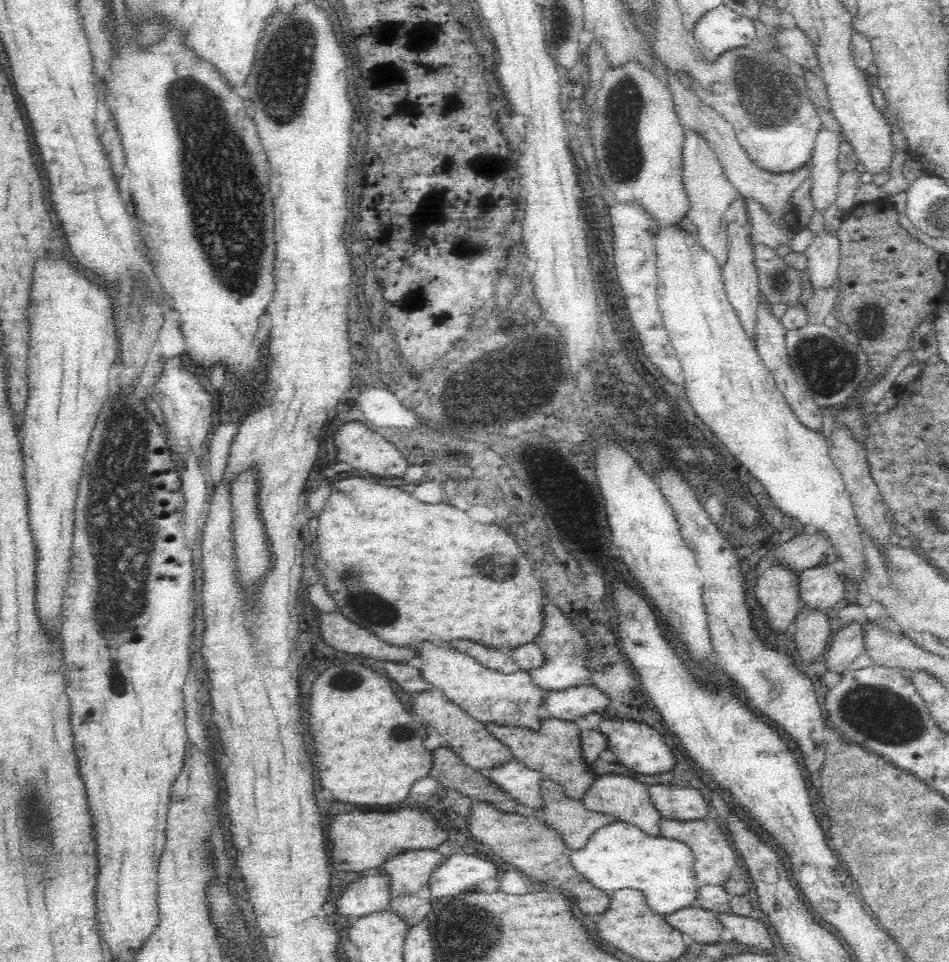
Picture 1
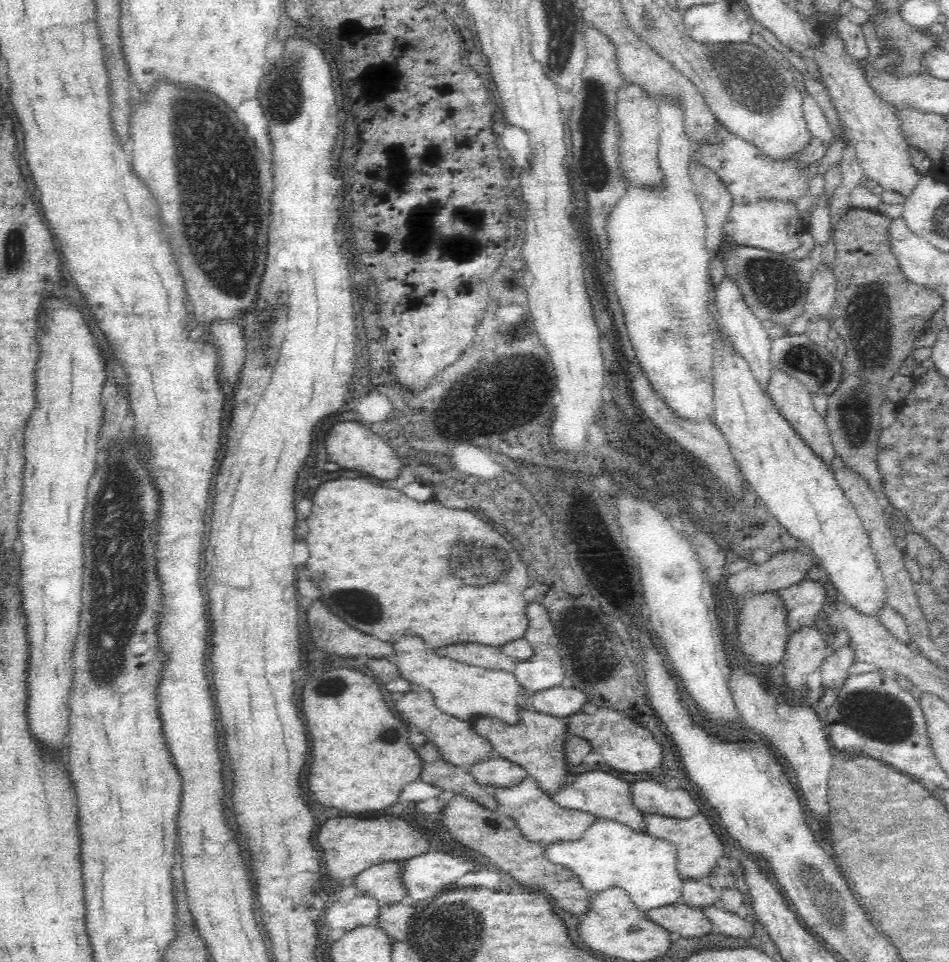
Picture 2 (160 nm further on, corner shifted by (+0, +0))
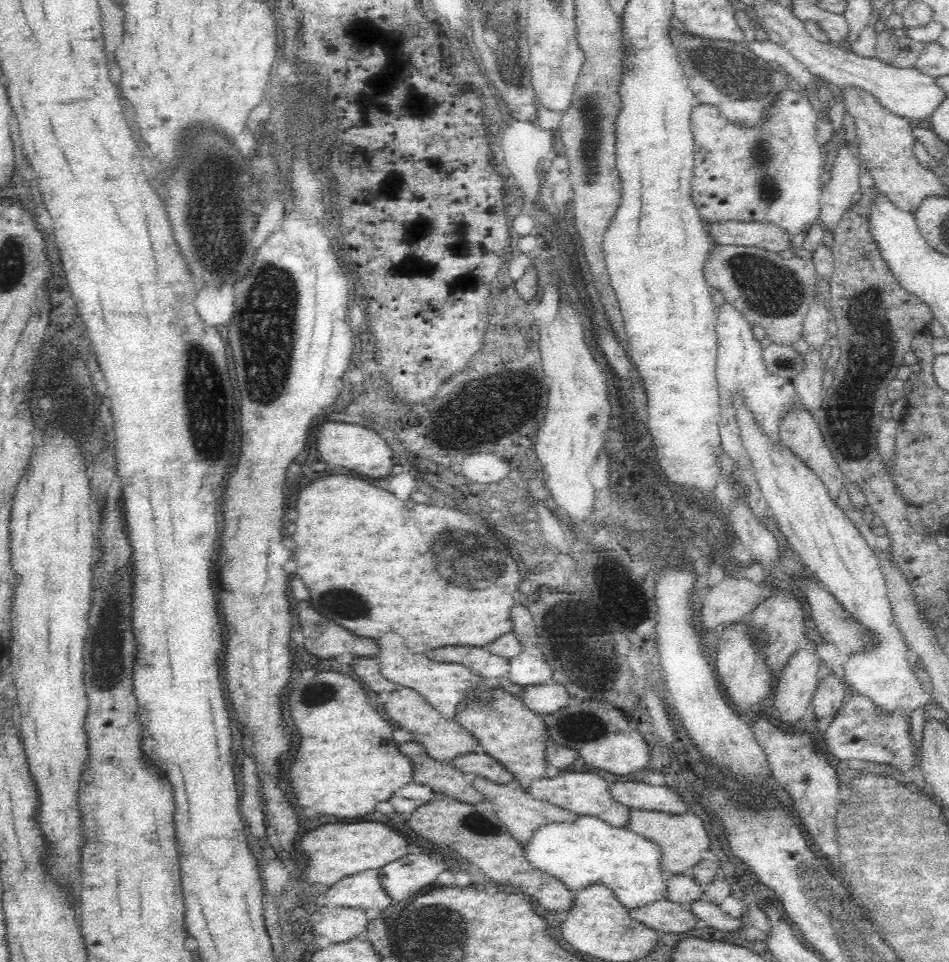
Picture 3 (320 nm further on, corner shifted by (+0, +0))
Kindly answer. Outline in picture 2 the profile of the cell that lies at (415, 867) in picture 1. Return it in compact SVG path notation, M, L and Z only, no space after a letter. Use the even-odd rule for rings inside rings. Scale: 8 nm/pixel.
M408 859L373 864L354 877L356 890L358 893L374 893L380 904L400 902L408 895L408 887L404 883L406 862Z

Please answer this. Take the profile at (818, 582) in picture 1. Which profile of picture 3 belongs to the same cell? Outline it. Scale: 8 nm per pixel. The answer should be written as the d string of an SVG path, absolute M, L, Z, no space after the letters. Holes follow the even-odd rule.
M785 592L775 593L761 602L754 610L751 610L746 619L749 620L750 624L764 629L764 636L768 641L767 661L769 661L771 668L778 673L796 648L803 643L806 632L806 624L804 623L806 622L806 614L804 614L804 606L802 606L800 598Z

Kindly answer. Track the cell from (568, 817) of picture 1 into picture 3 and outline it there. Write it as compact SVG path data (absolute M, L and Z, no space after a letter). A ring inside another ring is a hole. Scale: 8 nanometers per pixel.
M480 776L470 777L471 783L478 792L484 795L485 800L492 805L494 813L497 814L502 824L508 827L508 831L520 843L529 843L539 828L548 824L574 824L578 823L581 815L554 806L545 800L538 800L530 792L522 787L518 779L511 780L506 784L498 784Z

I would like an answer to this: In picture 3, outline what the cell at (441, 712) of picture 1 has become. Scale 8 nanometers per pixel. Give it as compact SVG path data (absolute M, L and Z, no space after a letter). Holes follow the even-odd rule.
M401 687L389 693L389 698L384 701L385 712L400 729L413 734L413 740L422 743L424 750L432 758L449 764L458 756L466 756L470 753L482 753L484 747L474 735L467 731L458 721L442 718L442 715L424 697L422 693L413 688Z

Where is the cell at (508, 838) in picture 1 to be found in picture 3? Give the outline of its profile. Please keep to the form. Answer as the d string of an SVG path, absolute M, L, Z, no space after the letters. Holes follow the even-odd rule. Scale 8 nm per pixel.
M437 793L432 800L422 804L416 811L407 816L407 823L428 838L430 842L450 846L452 851L473 862L481 872L492 880L492 884L512 884L520 886L522 893L534 898L542 898L542 906L548 910L564 912L574 908L576 894L562 884L558 877L542 871L532 864L526 857L526 844L520 843L508 831L494 813L492 805L484 803L468 804L454 797Z

